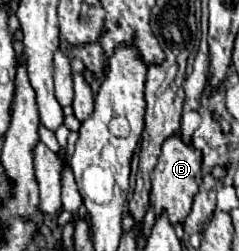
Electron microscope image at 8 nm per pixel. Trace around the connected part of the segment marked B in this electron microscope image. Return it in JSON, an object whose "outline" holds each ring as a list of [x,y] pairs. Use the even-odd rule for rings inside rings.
{"outline":[[[180,133],[170,135],[162,145],[162,153],[152,177],[154,179],[152,179],[150,201],[154,205],[156,215],[166,211],[172,223],[182,223],[190,213],[192,199],[198,187],[202,185],[202,151],[196,149],[192,143],[184,143]]]}

